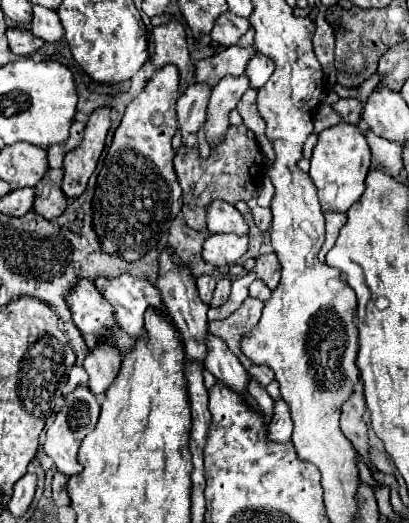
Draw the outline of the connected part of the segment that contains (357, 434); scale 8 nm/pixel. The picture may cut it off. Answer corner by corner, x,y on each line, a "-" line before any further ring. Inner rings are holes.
354,390
352,398
348,398
342,404
340,428
342,428
344,436
354,444
354,448
360,452
360,456
364,458
368,468
374,470
374,466
368,460
368,424
364,422
364,412
366,412
364,396
360,390

